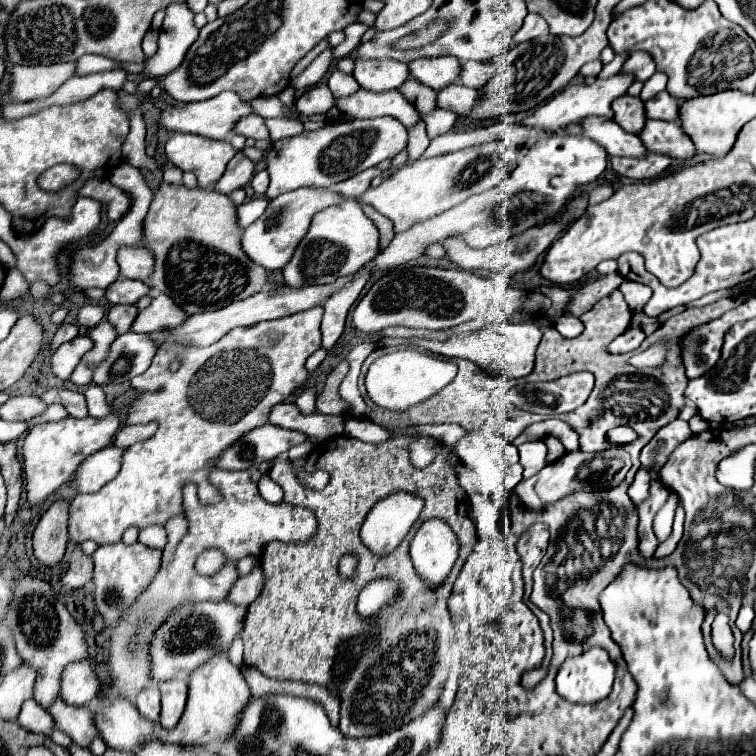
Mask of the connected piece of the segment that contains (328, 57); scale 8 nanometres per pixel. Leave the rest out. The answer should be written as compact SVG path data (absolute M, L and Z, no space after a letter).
M327 48L327 50L321 52L321 56L315 58L315 60L311 62L311 66L293 82L293 86L295 86L295 88L315 86L315 84L327 74L331 62L333 62L333 48Z

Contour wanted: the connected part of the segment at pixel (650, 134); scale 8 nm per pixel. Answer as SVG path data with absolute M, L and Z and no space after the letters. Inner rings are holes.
M647 120L643 132L639 132L639 138L643 140L647 150L669 154L679 160L687 160L697 152L693 142L687 138L687 134L677 122Z

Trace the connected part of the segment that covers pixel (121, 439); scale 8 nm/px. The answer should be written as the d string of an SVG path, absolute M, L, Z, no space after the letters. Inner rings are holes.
M153 422L149 424L141 424L141 426L123 426L117 436L115 436L115 446L119 448L129 448L133 442L139 442L139 440L147 440L151 438L153 434L157 432L157 426Z

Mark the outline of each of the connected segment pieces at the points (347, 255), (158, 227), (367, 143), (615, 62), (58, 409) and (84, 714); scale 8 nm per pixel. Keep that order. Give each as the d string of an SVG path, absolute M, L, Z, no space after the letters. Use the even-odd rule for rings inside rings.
M345 200L313 216L307 236L299 242L293 258L283 268L285 284L291 284L291 288L303 288L303 284L331 284L331 280L339 276L357 272L377 252L379 232L375 224L363 214L357 200Z
M161 182L143 222L143 244L155 256L155 268L145 284L153 294L171 296L175 304L187 312L187 316L207 312L211 308L225 308L235 300L245 300L247 296L263 290L269 278L267 270L253 264L241 250L241 228L237 226L231 198L211 188L187 188L183 184Z
M391 116L329 124L317 132L303 132L301 136L283 138L273 142L265 154L265 170L269 172L269 188L265 196L271 200L297 188L329 188L371 166L377 166L383 160L393 160L393 156L405 148L407 128Z
M615 56L609 64L605 64L605 68L603 68L603 72L599 74L599 78L609 78L609 76L617 74L617 72L623 68L623 64L627 62L627 58L629 58L629 56Z
M51 404L47 408L47 412L43 412L43 416L37 416L35 420L27 420L25 424L29 428L33 428L33 424L41 424L41 422L57 422L57 420L65 420L67 418L67 412L61 404Z
M59 698L55 700L55 704L51 704L47 712L55 716L55 728L71 736L73 742L83 748L87 748L97 736L97 730L93 726L93 714L87 706L71 708L71 704L63 704L63 700Z

